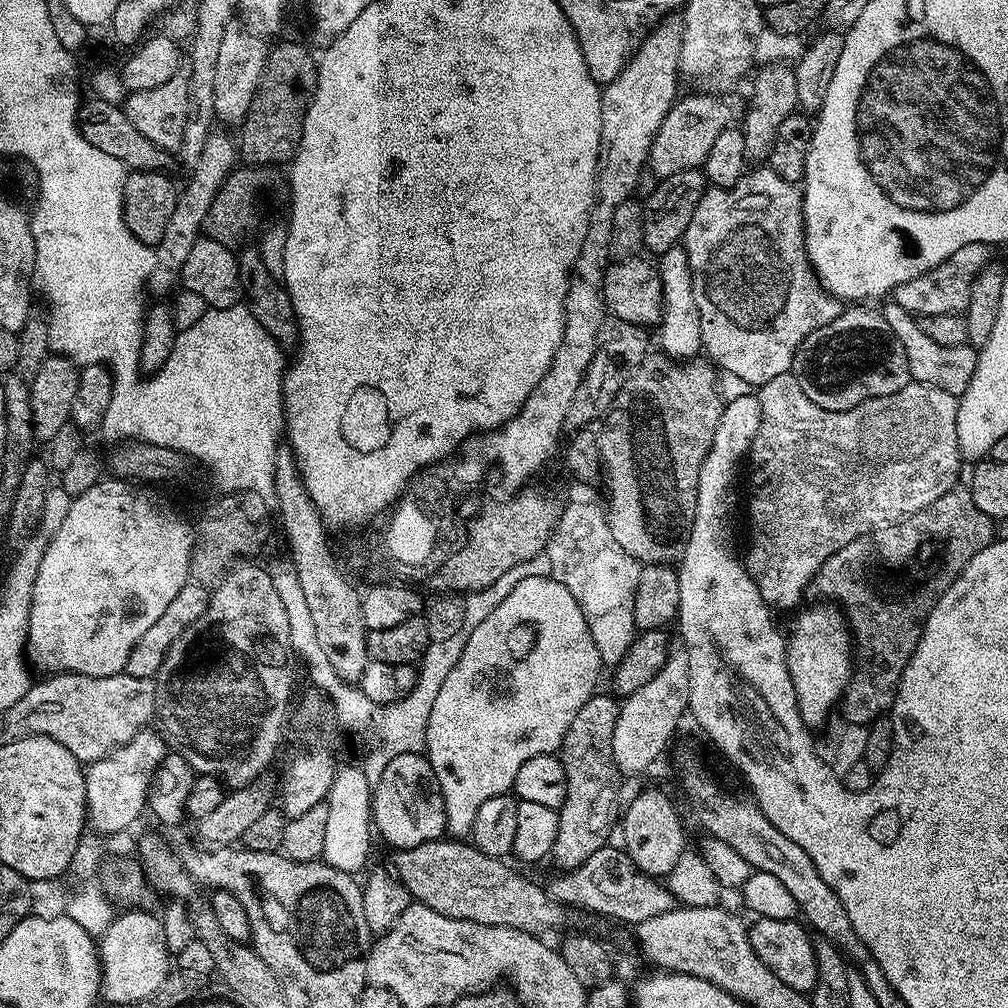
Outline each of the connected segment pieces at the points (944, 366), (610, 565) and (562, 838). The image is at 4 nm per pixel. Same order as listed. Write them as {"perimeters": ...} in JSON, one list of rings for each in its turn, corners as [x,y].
{"perimeters":[[[[888,302],[888,305],[882,308],[882,315],[892,333],[896,335],[896,340],[902,346],[902,350],[906,350],[913,381],[918,384],[936,386],[938,390],[946,390],[960,397],[966,390],[966,386],[970,386],[970,378],[974,378],[977,349],[967,343],[958,346],[938,346],[932,338],[926,338],[917,317],[911,316],[909,312],[902,310],[902,306],[894,302]]],[[[586,500],[569,501],[565,505],[544,552],[551,561],[552,579],[562,582],[578,602],[591,637],[598,646],[601,663],[615,667],[638,635],[633,620],[633,598],[643,564],[626,554],[614,540],[607,511]]],[[[597,694],[592,696],[574,714],[574,722],[570,722],[570,730],[566,730],[564,740],[560,743],[558,755],[562,766],[566,770],[568,785],[566,786],[566,802],[560,809],[560,822],[558,824],[558,838],[552,847],[551,859],[556,860],[557,869],[567,870],[576,868],[582,862],[594,854],[594,850],[605,847],[609,843],[608,835],[612,827],[617,827],[622,816],[622,800],[620,804],[620,779],[621,773],[614,762],[614,726],[618,722],[620,704],[617,697],[612,694]]]]}

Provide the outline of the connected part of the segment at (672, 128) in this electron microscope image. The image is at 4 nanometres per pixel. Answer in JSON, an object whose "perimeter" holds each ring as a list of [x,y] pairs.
{"perimeter":[[[704,94],[708,96],[688,96],[677,99],[668,117],[660,124],[656,136],[652,140],[652,149],[648,155],[650,172],[656,178],[673,176],[679,172],[685,172],[688,168],[700,168],[704,159],[710,154],[710,146],[718,139],[722,130],[733,127],[743,117],[746,111],[745,101],[736,96],[728,96],[725,100],[719,100],[719,95]]]}

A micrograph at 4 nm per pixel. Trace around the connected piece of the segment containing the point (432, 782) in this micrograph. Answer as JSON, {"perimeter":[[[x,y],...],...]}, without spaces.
{"perimeter":[[[418,752],[398,754],[389,762],[388,768],[382,771],[381,778],[374,784],[372,818],[378,836],[381,836],[386,843],[393,844],[393,849],[396,850],[422,846],[422,842],[439,840],[445,835],[448,819],[444,809],[444,798],[440,793],[440,783],[427,755]]]}

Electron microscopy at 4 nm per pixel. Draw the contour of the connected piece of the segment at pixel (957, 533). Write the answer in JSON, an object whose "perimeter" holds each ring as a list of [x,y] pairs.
{"perimeter":[[[957,486],[942,494],[926,510],[915,512],[895,522],[881,524],[854,538],[838,550],[816,573],[814,588],[829,596],[842,609],[842,615],[854,641],[854,667],[844,689],[842,709],[848,724],[871,725],[891,709],[900,679],[924,633],[924,623],[934,610],[938,598],[960,576],[965,564],[994,539],[992,517],[982,514],[974,506],[974,498],[967,487]]]}

